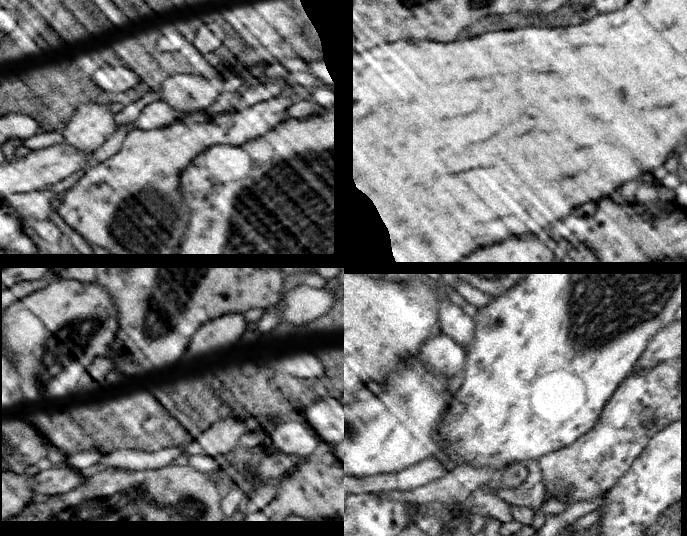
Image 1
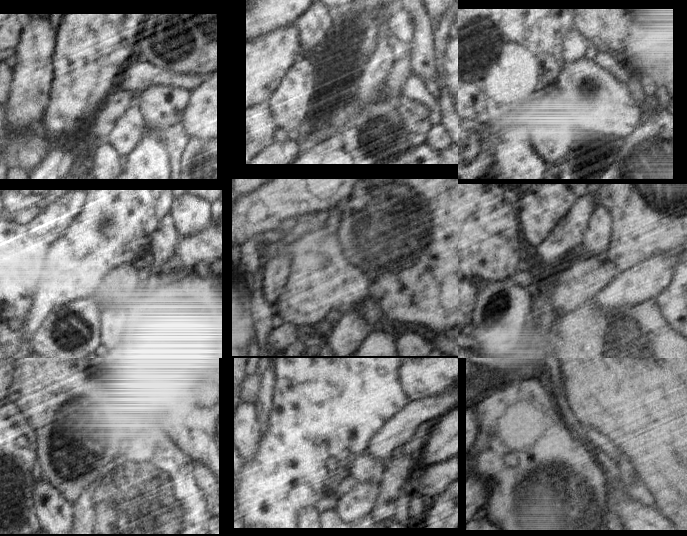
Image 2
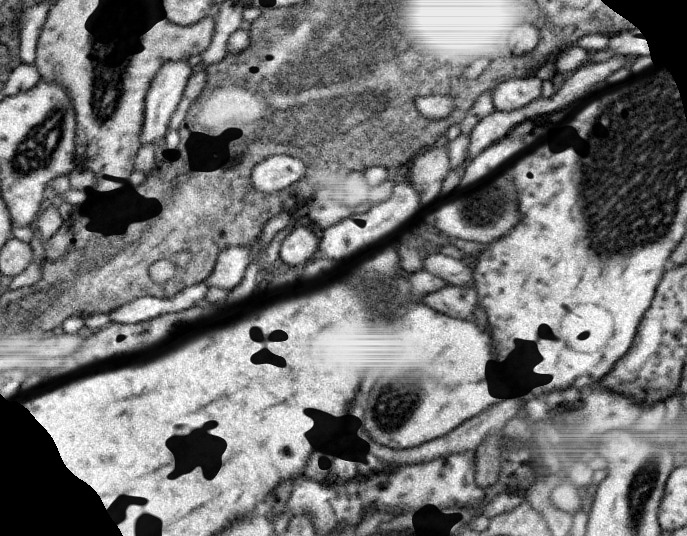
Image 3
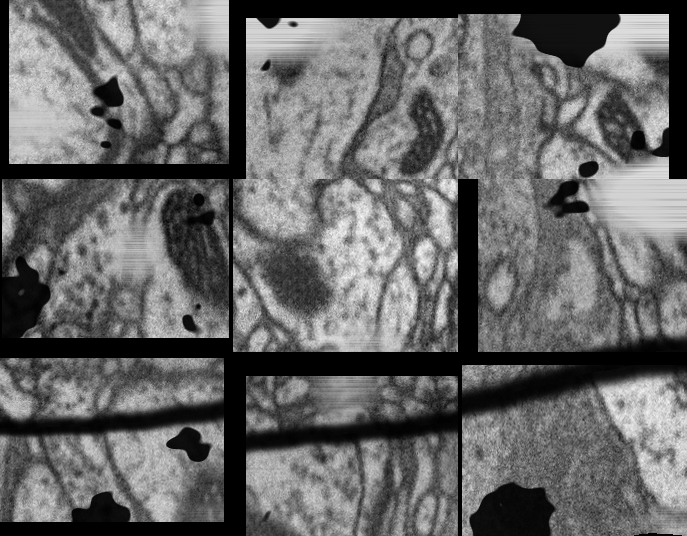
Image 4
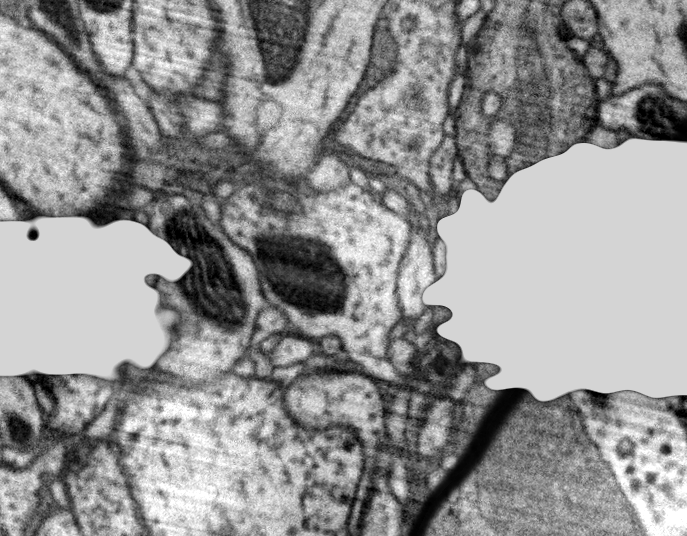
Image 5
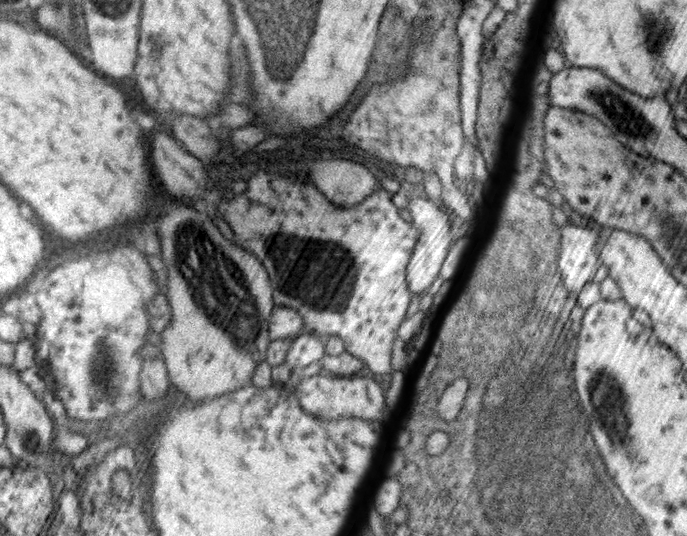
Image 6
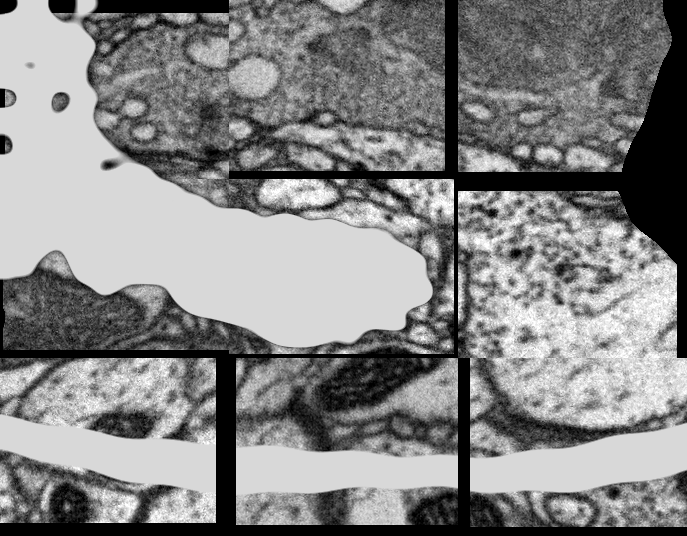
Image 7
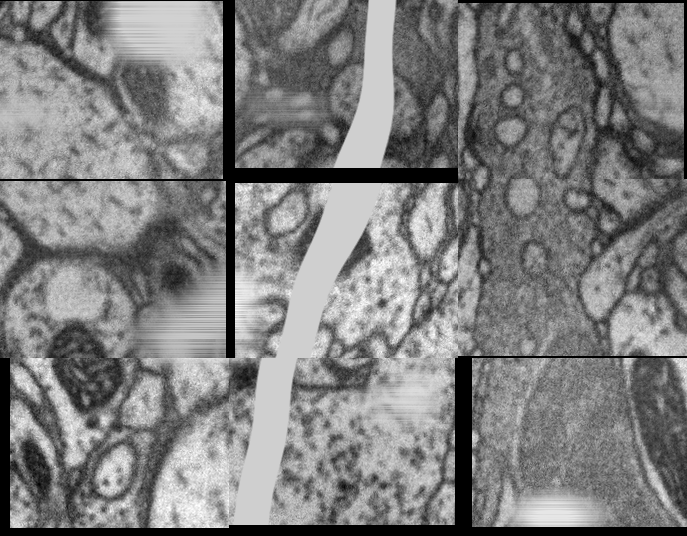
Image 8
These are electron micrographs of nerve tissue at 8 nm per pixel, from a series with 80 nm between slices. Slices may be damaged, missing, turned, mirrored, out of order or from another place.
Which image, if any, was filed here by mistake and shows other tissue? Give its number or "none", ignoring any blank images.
2

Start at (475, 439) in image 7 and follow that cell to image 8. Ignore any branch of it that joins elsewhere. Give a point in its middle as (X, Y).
(143, 409)

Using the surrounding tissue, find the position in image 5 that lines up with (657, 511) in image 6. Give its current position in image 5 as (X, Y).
(650, 505)

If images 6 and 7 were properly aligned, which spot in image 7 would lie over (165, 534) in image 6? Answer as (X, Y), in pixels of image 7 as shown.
(617, 428)

